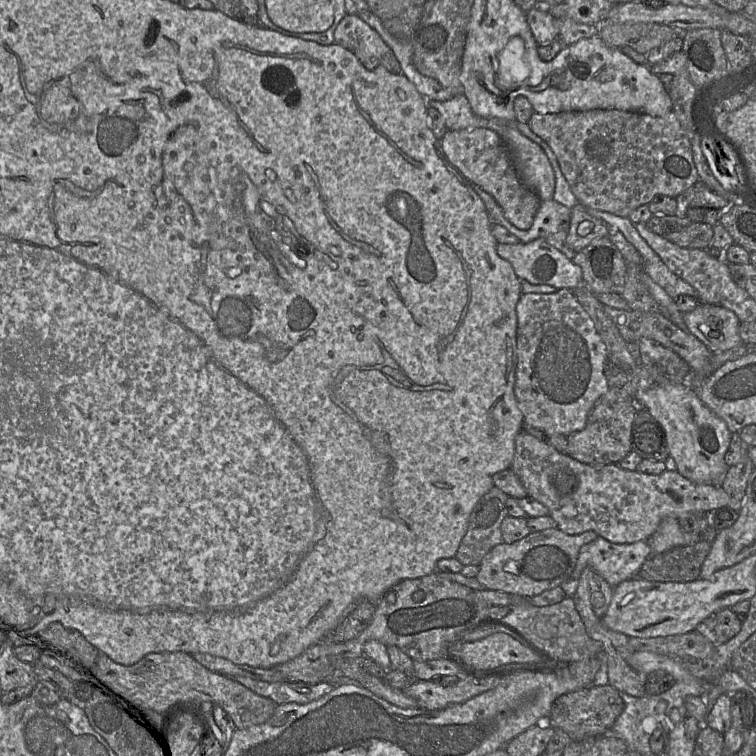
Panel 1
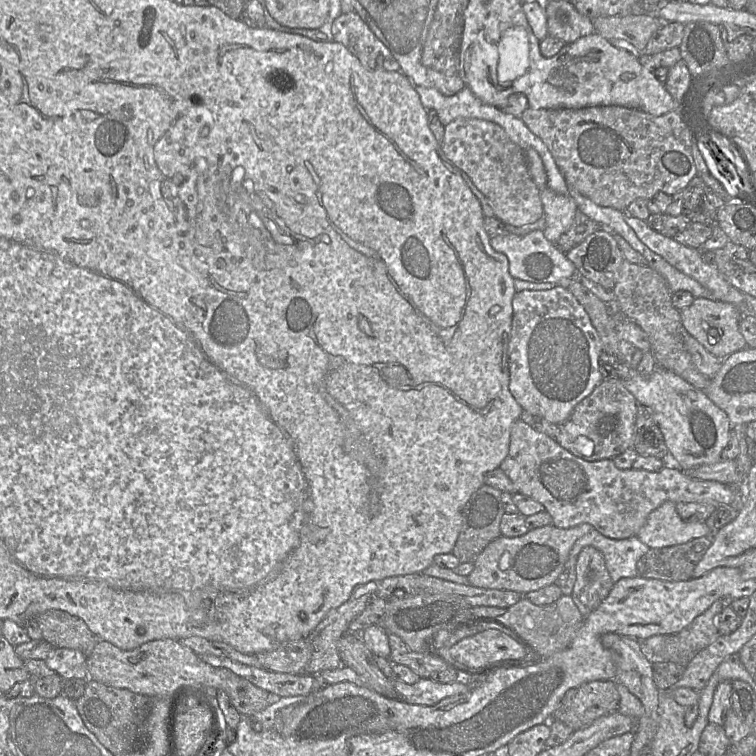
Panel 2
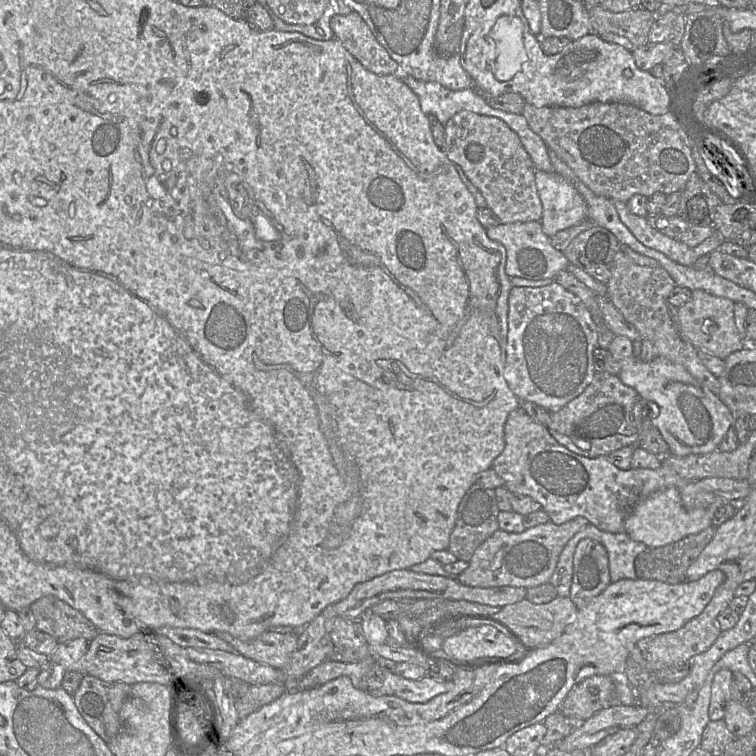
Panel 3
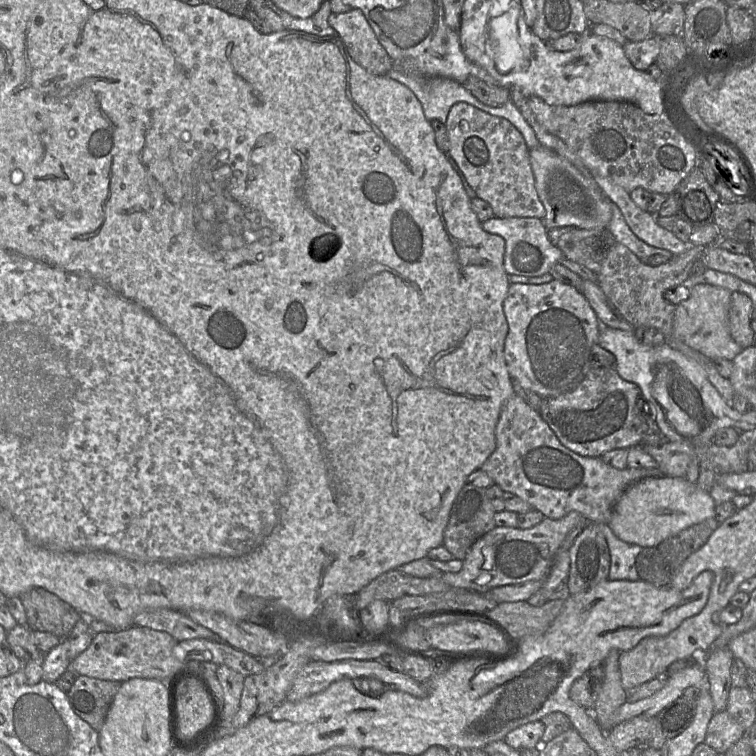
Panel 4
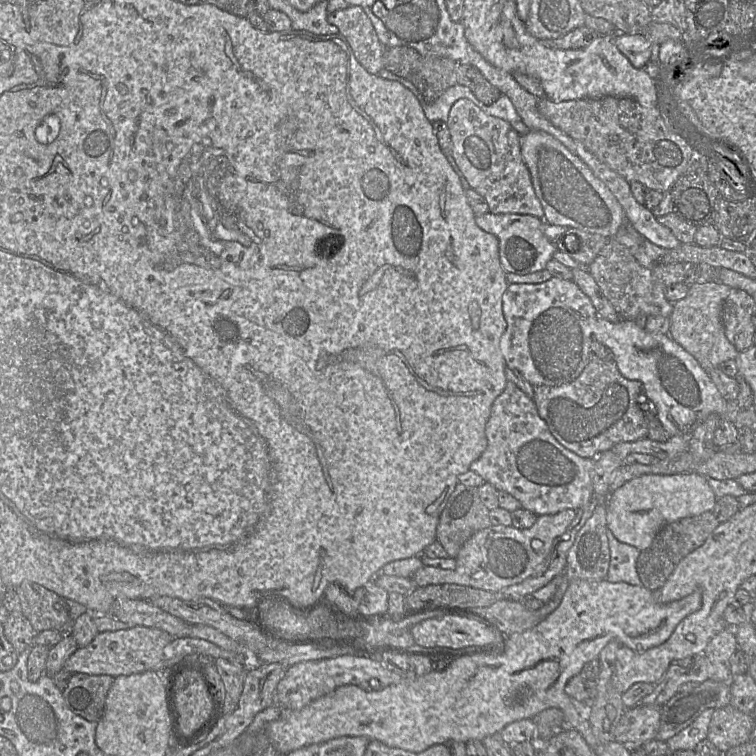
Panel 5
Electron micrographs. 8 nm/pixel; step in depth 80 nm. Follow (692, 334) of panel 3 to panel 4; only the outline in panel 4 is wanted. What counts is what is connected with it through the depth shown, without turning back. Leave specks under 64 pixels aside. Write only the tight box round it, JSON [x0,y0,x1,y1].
[673,284,743,361]

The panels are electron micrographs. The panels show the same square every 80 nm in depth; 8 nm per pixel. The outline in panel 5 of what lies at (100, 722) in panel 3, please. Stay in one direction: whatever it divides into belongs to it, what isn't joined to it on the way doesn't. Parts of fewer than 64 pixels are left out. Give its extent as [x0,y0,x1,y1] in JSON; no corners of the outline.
[62,673,113,722]

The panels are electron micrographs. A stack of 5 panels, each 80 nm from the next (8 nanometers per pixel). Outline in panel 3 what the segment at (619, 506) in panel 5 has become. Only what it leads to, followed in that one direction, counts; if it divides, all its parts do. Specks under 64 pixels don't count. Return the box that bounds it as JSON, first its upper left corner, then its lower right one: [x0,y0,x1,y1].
[624,487,712,548]

